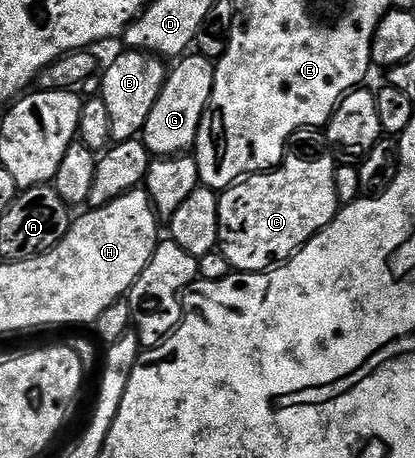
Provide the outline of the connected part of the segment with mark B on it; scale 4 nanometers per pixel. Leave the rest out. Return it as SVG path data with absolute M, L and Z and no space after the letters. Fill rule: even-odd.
M121 50L106 68L104 65L99 76L99 98L107 106L107 114L111 114L114 141L136 140L144 133L147 117L151 115L155 102L159 102L159 94L165 85L166 75L167 64L162 57L140 50Z

